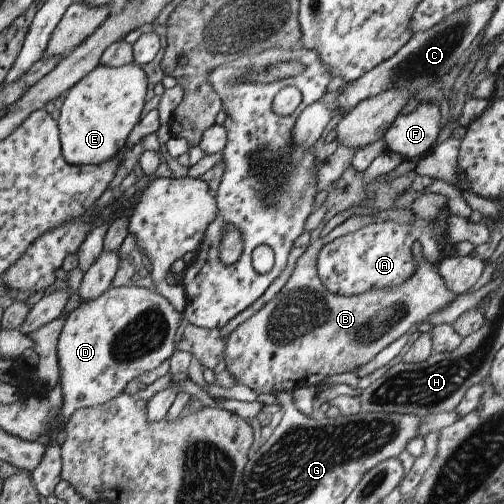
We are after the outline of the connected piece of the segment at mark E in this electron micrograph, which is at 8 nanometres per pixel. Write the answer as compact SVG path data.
M135 62L120 68L99 65L84 76L65 94L57 121L62 158L68 165L83 167L103 164L118 156L124 144L128 144L130 132L140 122L149 90L148 78Z

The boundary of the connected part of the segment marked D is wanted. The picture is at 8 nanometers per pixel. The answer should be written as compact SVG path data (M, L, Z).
M148 283L111 287L109 290L106 290L102 296L98 296L96 300L83 301L78 308L70 310L58 342L59 380L62 382L63 393L63 406L61 407L62 420L68 423L68 420L76 410L79 410L80 408L99 406L100 404L104 404L104 402L109 402L112 398L125 392L128 382L134 380L134 378L139 378L140 375L144 374L144 372L155 370L165 360L170 359L176 350L174 340L176 340L176 332L178 332L178 327L183 318L183 314L176 312L176 308L174 308L172 304L169 304L168 300L166 300L162 294L159 294L155 289L153 289L153 287Z

